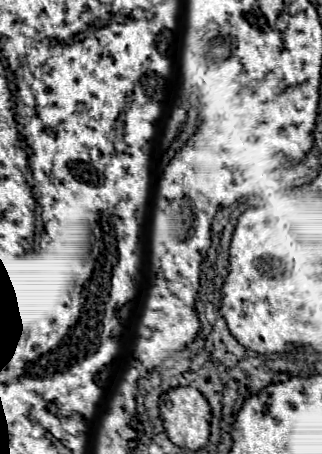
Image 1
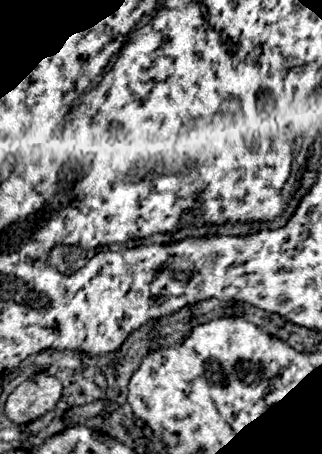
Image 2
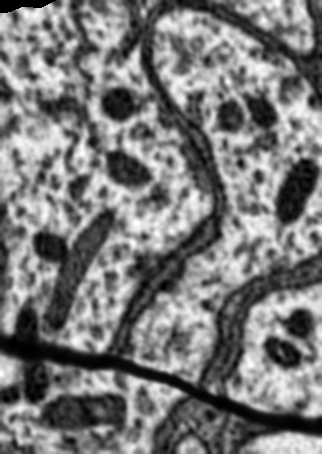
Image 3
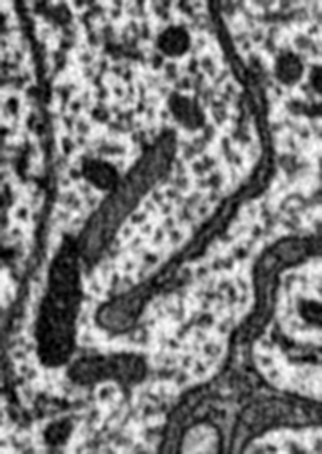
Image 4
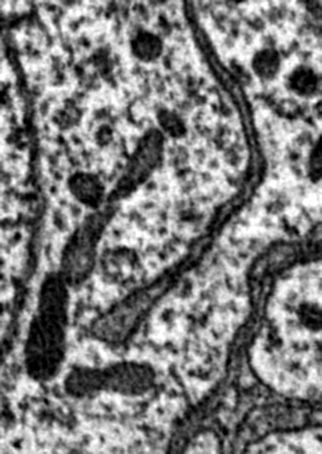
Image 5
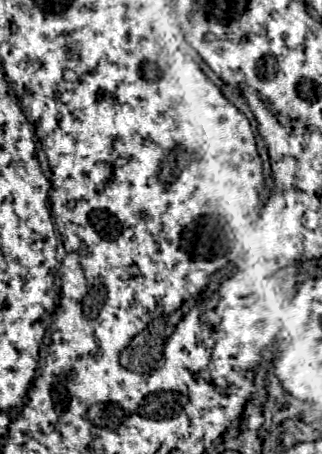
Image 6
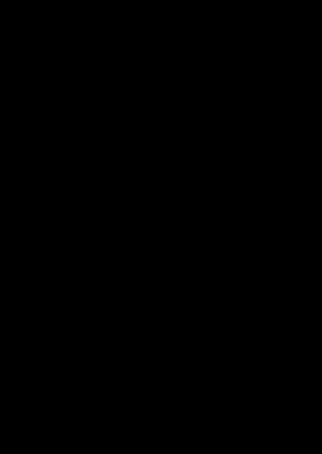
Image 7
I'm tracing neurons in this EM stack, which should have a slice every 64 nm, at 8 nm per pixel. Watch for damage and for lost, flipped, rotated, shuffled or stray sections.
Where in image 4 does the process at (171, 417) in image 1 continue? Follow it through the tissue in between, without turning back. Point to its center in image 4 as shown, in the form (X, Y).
(201, 447)

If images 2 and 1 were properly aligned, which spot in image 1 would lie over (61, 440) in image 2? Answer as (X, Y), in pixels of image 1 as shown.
(247, 427)

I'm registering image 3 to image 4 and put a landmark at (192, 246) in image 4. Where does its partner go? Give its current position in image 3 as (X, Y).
(148, 307)

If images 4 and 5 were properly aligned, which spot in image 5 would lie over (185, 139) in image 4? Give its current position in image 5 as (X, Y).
(166, 146)

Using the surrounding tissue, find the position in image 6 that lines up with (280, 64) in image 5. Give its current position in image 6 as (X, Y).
(280, 72)

